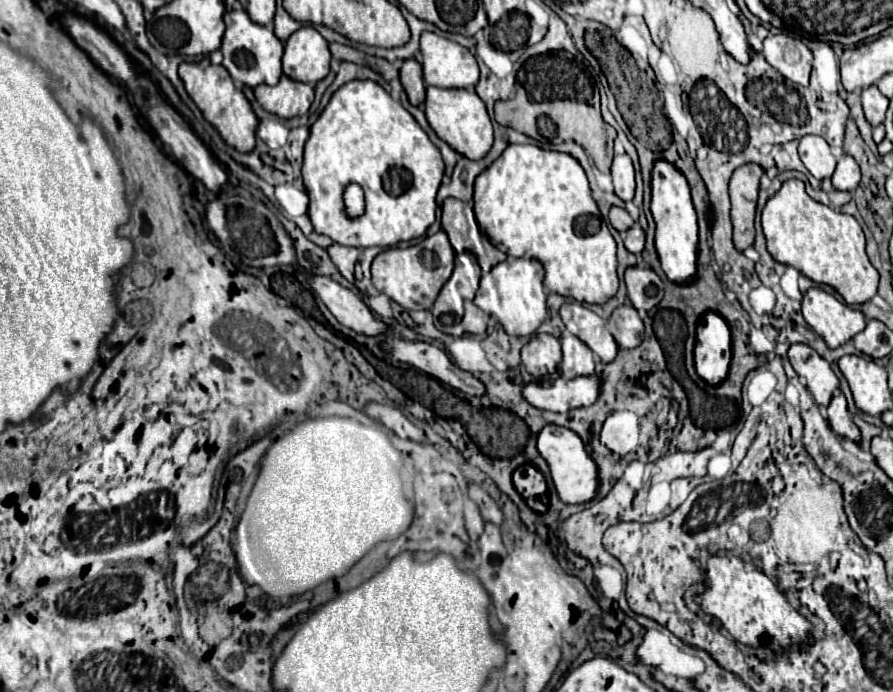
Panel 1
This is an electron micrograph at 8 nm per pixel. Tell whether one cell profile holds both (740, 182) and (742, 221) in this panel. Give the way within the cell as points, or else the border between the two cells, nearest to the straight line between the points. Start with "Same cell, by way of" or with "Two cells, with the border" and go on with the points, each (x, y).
Same cell, by way of (737, 199)

